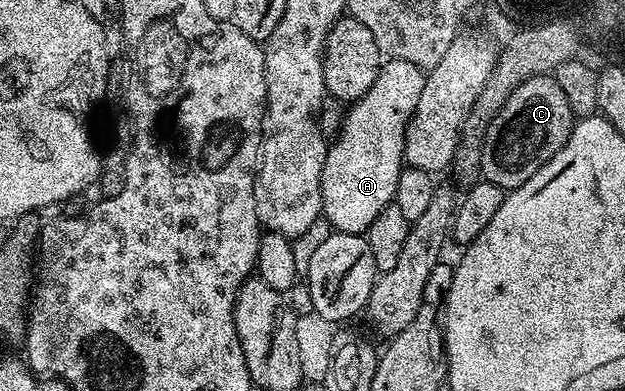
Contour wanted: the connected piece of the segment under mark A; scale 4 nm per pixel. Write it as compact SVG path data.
M387 59L380 66L377 81L361 98L346 108L343 124L339 134L330 140L325 157L325 165L321 173L321 197L323 198L322 218L331 224L335 231L344 231L354 235L363 235L373 225L377 213L395 201L399 174L405 166L403 146L407 122L417 109L417 101L421 98L421 89L425 89L427 80L424 68L413 65L409 61Z

